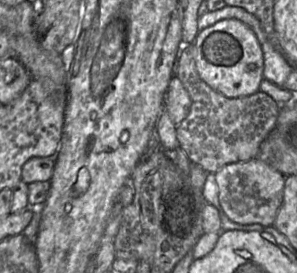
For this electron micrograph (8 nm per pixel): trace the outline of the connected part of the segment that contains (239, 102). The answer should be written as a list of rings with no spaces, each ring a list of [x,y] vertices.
[[[182,46],[175,76],[182,82],[191,99],[187,117],[176,126],[179,148],[192,164],[201,166],[208,173],[216,173],[224,166],[258,157],[260,147],[275,129],[280,105],[268,94],[258,91],[252,95],[228,98],[205,83],[195,64],[195,46]]]

